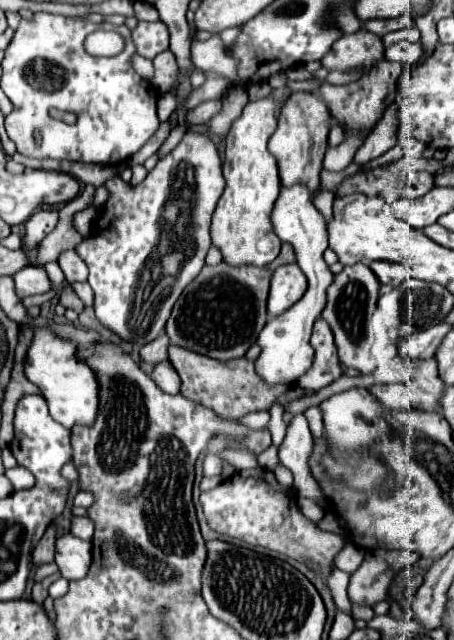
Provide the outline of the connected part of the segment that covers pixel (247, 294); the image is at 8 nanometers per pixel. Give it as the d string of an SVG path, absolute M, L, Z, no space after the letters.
M281 244L281 254L265 268L261 266L231 266L225 260L217 266L203 266L197 278L183 290L167 320L167 336L171 344L193 350L215 360L233 360L245 356L251 344L257 342L261 328L267 324L267 294L275 268L295 264L295 250Z

